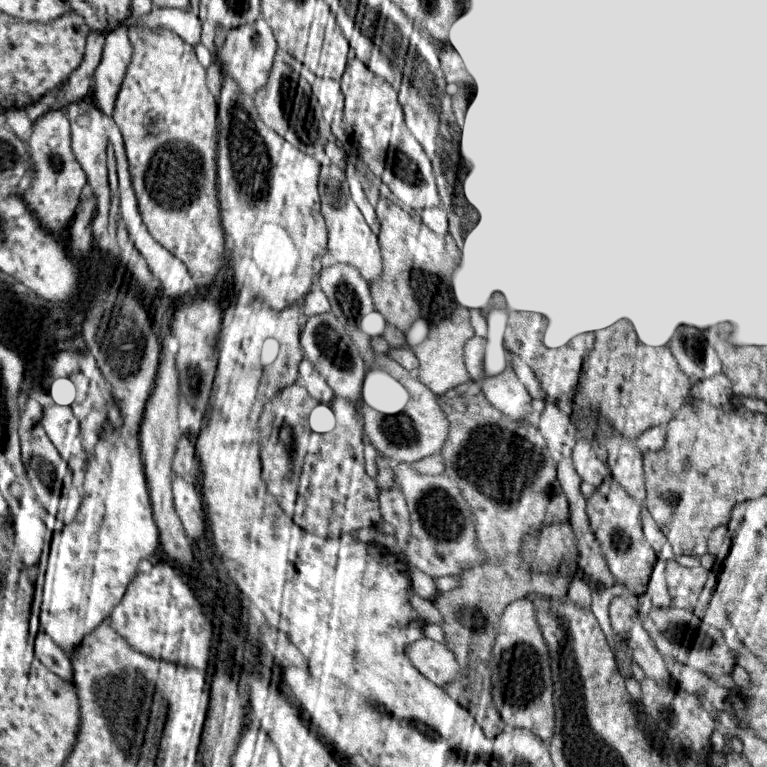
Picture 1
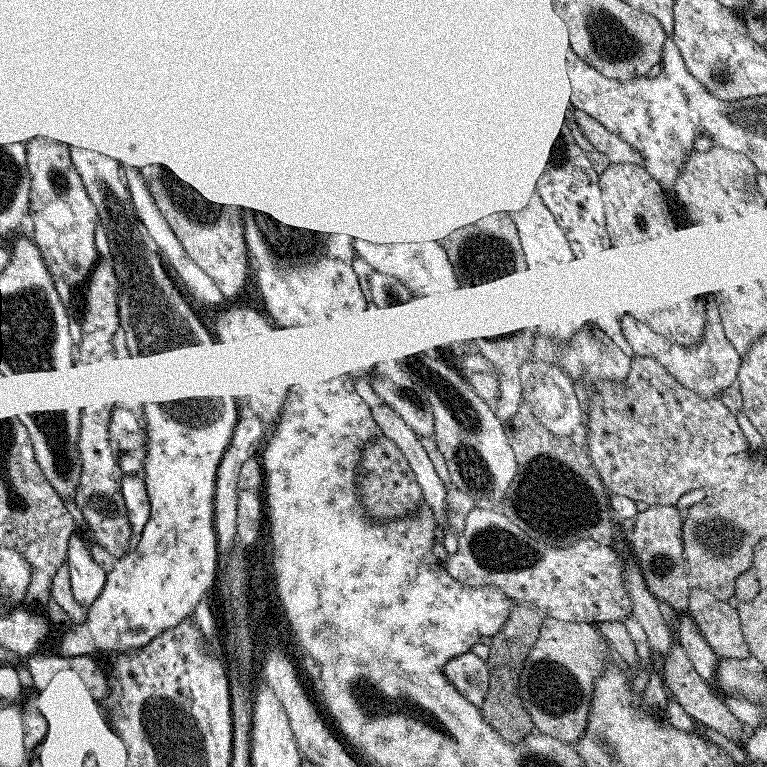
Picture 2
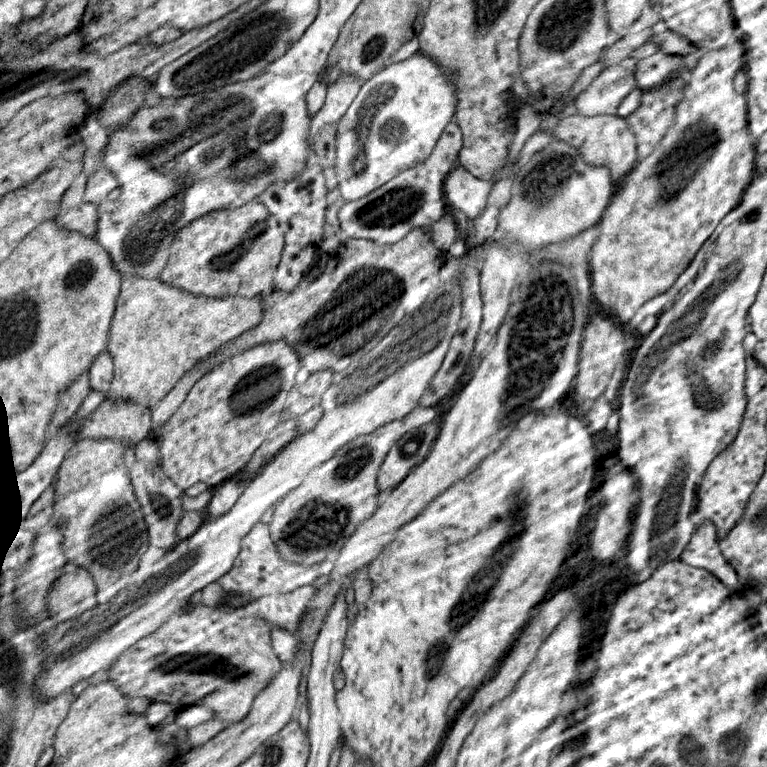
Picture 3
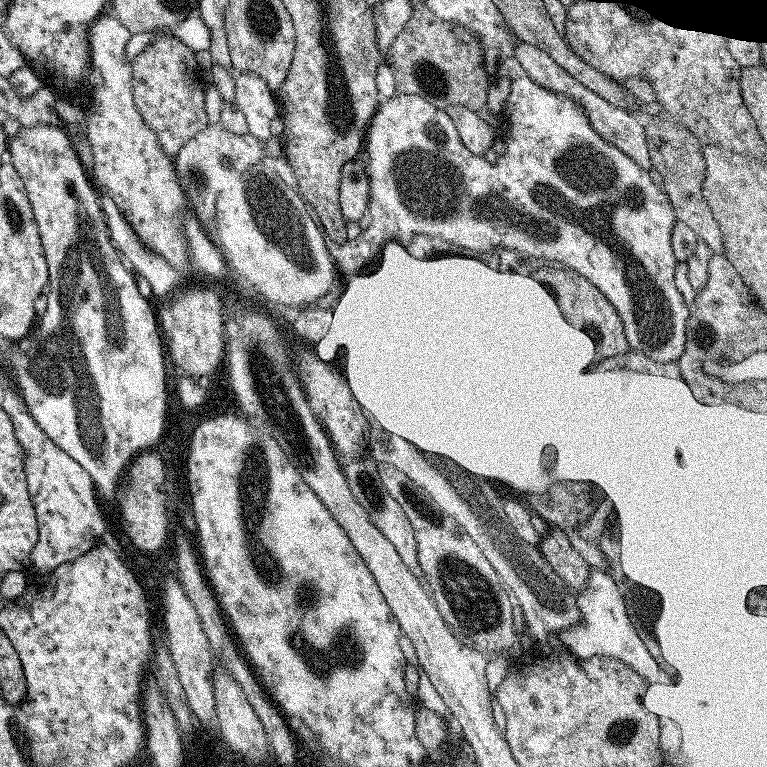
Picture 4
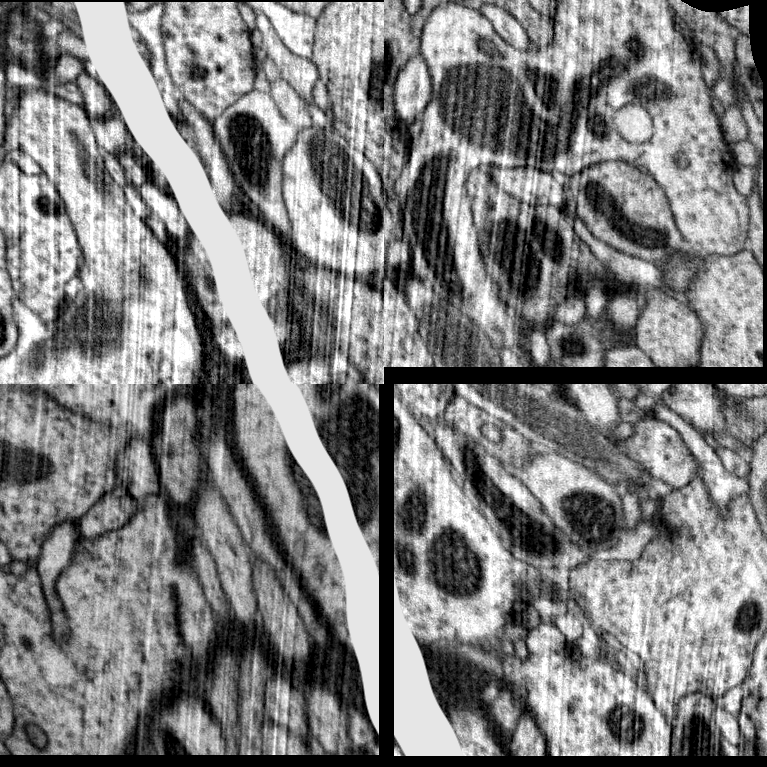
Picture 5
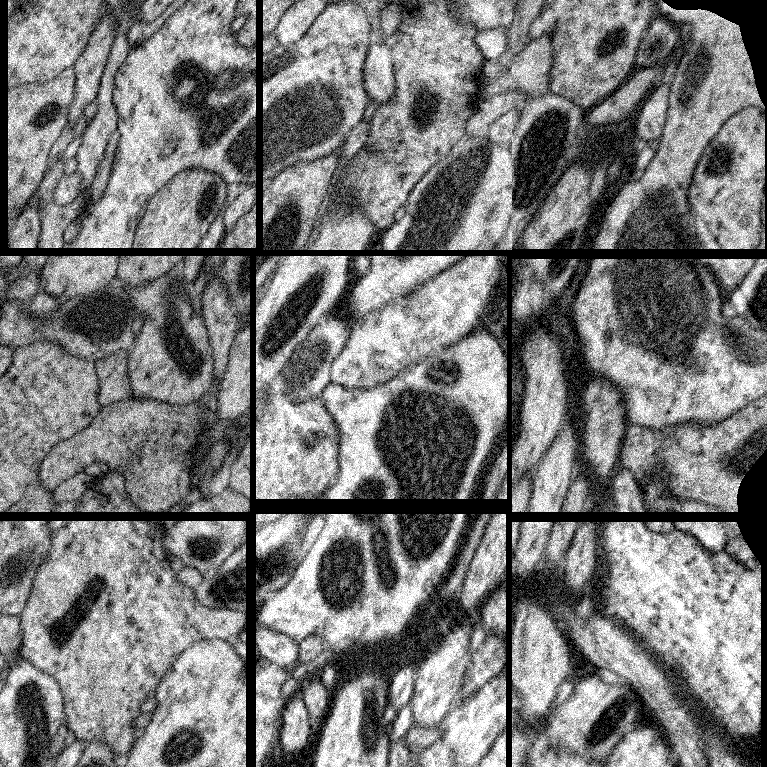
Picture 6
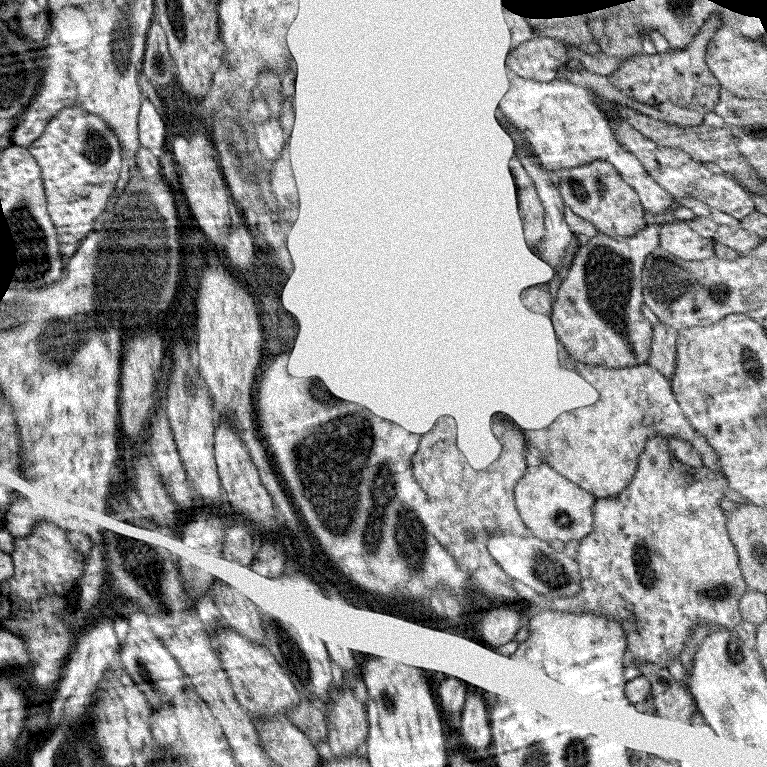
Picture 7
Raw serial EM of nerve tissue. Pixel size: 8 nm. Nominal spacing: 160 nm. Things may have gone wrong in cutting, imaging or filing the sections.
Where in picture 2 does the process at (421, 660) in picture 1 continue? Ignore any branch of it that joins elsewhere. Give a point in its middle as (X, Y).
(467, 672)

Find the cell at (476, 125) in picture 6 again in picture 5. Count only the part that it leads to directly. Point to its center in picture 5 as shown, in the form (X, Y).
(301, 74)

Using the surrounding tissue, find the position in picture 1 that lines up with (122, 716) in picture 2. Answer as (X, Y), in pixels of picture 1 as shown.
(65, 684)

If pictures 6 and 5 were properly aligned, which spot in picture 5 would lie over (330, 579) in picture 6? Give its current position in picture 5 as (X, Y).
(472, 558)

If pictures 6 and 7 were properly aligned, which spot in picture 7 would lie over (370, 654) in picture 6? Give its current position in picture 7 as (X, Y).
(390, 669)

